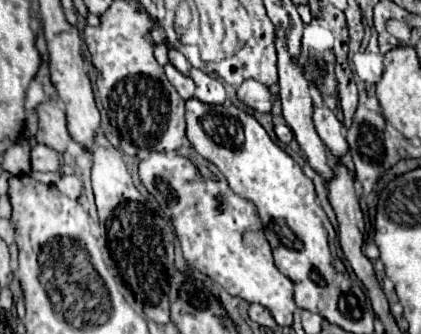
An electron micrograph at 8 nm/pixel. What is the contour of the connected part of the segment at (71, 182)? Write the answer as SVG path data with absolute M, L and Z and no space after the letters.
M70 174L70 176L60 176L60 180L56 182L56 186L58 186L60 192L64 192L64 194L70 196L70 198L78 198L80 192L82 192L82 184L80 184L80 180L78 180L74 174Z

